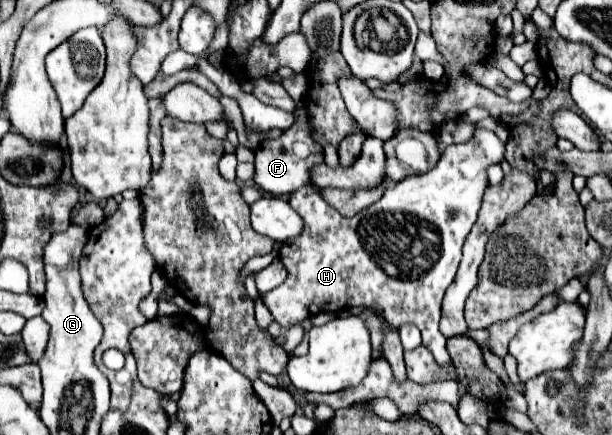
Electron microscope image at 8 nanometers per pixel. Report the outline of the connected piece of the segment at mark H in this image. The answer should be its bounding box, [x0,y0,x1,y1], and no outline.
[264,130,504,370]

